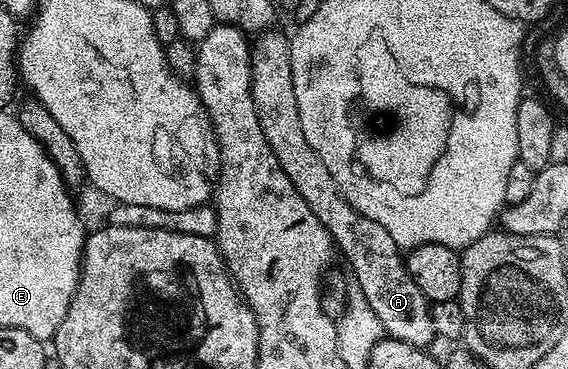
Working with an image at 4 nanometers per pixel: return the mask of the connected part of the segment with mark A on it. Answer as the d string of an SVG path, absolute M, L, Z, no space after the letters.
M263 33L254 38L251 46L251 94L261 131L265 131L265 143L269 143L277 163L281 163L281 171L289 175L289 183L297 187L297 195L309 203L309 211L313 211L313 215L317 215L319 222L329 231L341 257L343 253L359 284L356 285L358 292L363 294L369 307L373 307L377 319L381 319L384 334L418 349L436 344L432 302L427 300L421 287L413 283L404 254L399 245L393 243L393 235L389 235L381 223L373 223L373 219L358 213L345 200L333 175L329 175L329 167L325 167L321 155L317 155L317 151L309 145L309 139L305 139L305 127L297 107L297 91L293 87L288 34Z

